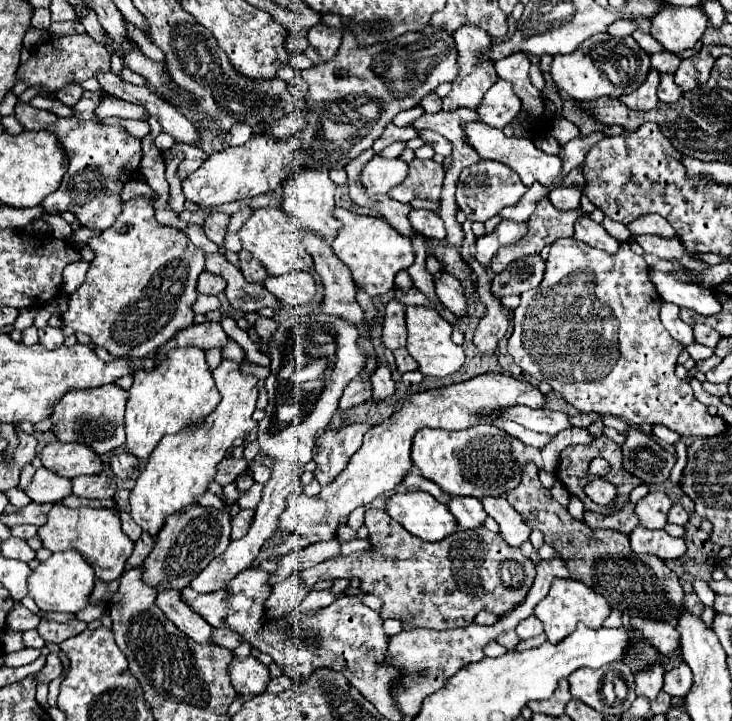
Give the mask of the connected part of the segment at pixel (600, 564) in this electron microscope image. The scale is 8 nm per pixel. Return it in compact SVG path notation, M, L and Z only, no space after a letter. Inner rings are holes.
M527 464L523 468L523 480L507 494L507 502L521 514L529 528L543 532L545 544L557 550L573 580L579 580L599 592L609 602L609 606L619 610L625 618L677 622L677 614L681 614L681 606L685 606L685 594L675 572L669 570L657 556L633 554L627 534L621 534L619 530L593 530L585 522L575 520L569 510L553 500L551 492L539 482L537 466Z

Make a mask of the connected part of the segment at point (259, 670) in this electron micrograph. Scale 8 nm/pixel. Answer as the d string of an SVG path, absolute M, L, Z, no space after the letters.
M249 656L245 660L233 660L229 664L229 676L237 694L245 696L263 694L271 680L269 670L255 656Z

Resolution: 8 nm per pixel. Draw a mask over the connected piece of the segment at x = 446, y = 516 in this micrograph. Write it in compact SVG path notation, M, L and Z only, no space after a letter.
M397 492L387 500L387 514L421 540L437 542L459 530L449 508L429 492Z

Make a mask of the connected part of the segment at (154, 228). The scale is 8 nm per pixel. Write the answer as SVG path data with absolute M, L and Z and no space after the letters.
M135 196L127 200L115 224L87 240L95 258L89 264L85 282L69 296L67 310L61 316L65 326L91 336L93 344L107 348L115 358L153 356L153 352L173 338L175 332L193 324L191 304L197 298L197 278L205 270L205 254L191 244L183 230L163 226L155 220L153 200L153 196Z

